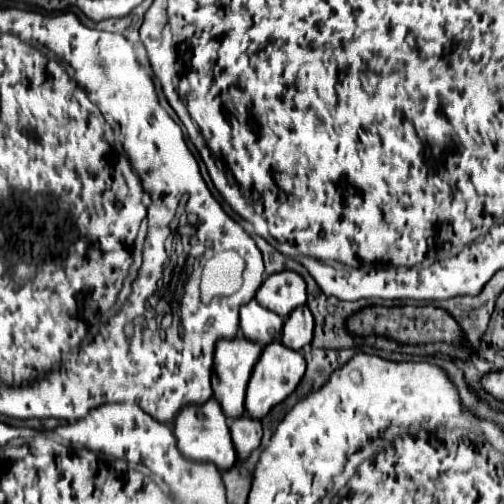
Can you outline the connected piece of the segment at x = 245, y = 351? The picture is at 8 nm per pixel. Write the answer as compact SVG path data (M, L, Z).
M243 336L231 338L231 340L219 340L215 346L215 370L213 370L213 396L221 402L221 408L225 410L225 416L239 418L245 412L245 390L253 372L255 362L261 356L261 346L257 342L249 342Z

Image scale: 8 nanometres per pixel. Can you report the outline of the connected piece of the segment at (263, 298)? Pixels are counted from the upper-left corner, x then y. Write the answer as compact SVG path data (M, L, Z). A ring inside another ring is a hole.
M295 272L271 274L257 290L255 300L261 302L261 306L267 310L281 314L281 318L287 318L297 306L303 306L307 302L305 280Z

